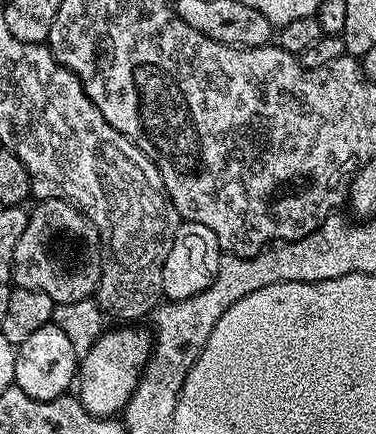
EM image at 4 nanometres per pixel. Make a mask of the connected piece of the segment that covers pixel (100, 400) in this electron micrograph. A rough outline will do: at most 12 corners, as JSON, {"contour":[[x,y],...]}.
{"contour":[[107,328],[85,350],[76,396],[125,410],[154,347],[149,328]]}

